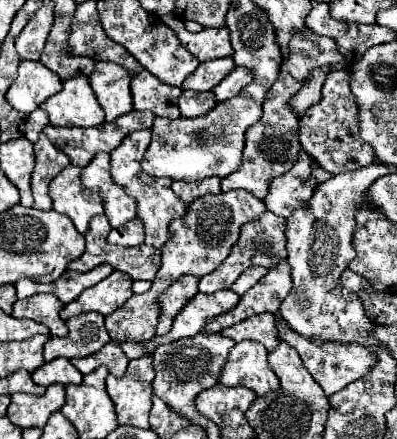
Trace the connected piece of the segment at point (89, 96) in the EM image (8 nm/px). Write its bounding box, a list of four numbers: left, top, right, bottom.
[40,76,104,128]

